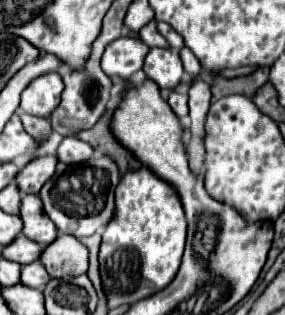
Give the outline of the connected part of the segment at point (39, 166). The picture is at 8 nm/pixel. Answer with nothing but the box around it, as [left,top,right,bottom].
[16,155,58,195]

